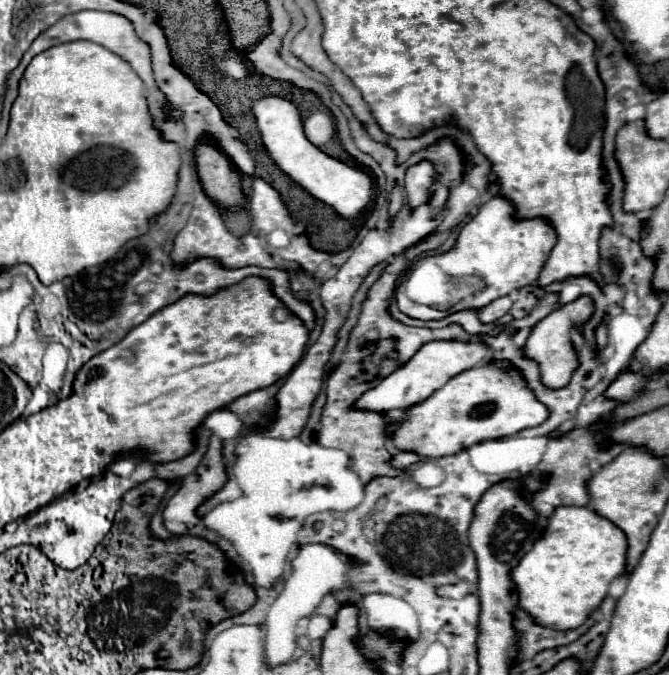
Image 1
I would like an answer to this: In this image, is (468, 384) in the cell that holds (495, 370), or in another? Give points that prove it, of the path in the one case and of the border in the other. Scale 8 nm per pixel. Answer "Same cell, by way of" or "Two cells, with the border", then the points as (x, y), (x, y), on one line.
Same cell, by way of (479, 374)

